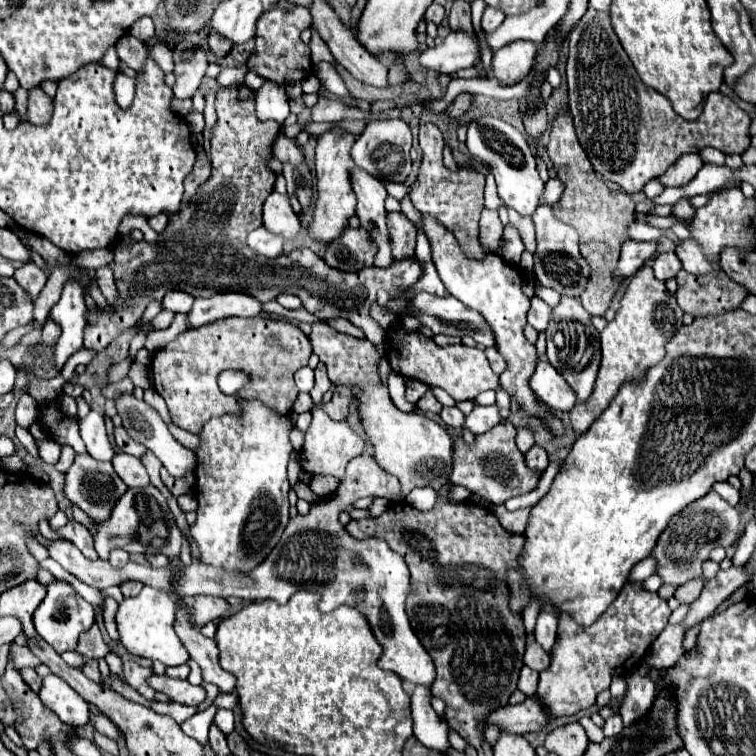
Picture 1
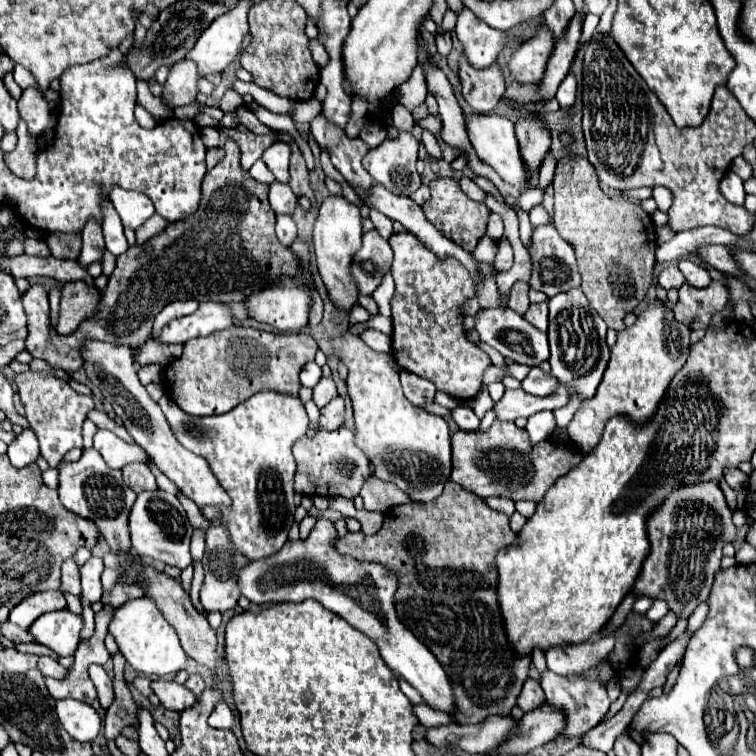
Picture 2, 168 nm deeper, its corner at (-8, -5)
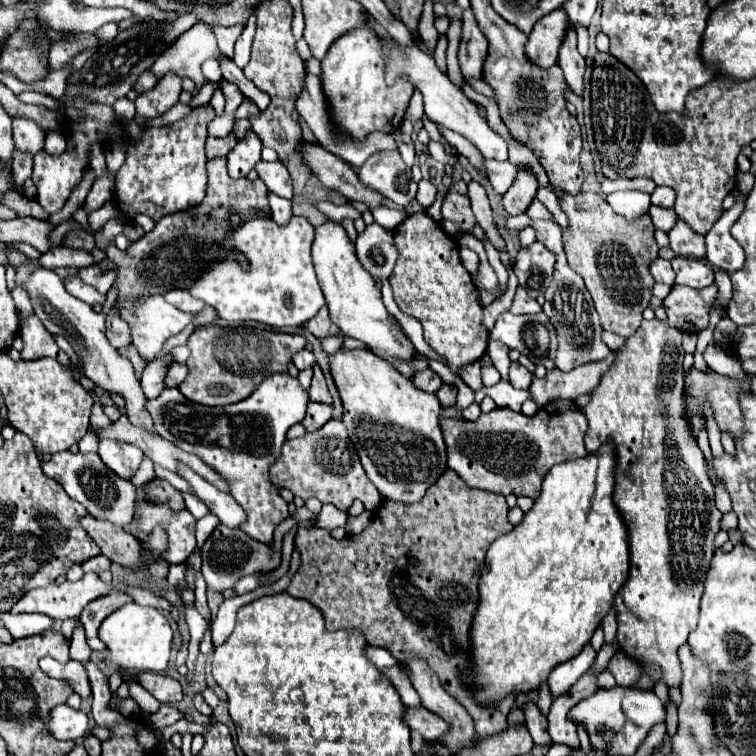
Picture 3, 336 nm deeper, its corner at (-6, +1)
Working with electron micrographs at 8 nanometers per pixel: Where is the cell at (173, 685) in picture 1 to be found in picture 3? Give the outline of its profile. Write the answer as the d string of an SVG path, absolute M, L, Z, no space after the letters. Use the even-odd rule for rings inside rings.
M141 672L141 674L137 674L137 682L147 692L151 692L161 704L173 704L183 698L183 688L181 688L179 680L175 680L171 676L163 676L163 674L155 674L155 672Z

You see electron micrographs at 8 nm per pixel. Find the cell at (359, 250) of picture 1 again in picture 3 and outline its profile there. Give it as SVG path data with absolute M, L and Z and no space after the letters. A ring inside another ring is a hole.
M373 222L357 236L355 246L357 246L357 256L361 266L377 282L391 276L397 260L397 248L393 244L393 234L389 230Z

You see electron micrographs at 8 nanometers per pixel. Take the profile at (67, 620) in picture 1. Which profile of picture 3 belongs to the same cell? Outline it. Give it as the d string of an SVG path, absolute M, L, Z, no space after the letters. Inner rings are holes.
M5 612L5 614L1 614L1 620L3 620L5 628L13 634L13 638L35 636L39 632L47 632L47 630L57 626L57 622L51 620L51 616L43 616L43 614L11 614L11 612Z

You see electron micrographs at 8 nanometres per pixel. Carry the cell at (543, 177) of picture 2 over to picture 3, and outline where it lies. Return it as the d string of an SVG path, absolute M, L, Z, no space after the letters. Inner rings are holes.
M539 186L539 190L537 190L537 200L547 206L547 210L553 214L555 222L557 222L561 228L567 226L567 216L563 216L563 212L561 212L561 208L559 208L559 202L557 202L557 196L555 196L555 192L553 192L549 186Z

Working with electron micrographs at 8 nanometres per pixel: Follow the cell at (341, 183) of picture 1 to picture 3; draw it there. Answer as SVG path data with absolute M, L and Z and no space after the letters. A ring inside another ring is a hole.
M327 220L321 226L315 226L315 240L313 240L313 264L319 276L321 290L327 298L327 308L331 320L339 326L345 336L357 338L373 348L375 354L385 358L413 358L413 346L403 330L395 328L389 322L389 312L381 302L381 292L375 288L375 280L371 274L359 264L355 254L355 244L349 240L341 222Z

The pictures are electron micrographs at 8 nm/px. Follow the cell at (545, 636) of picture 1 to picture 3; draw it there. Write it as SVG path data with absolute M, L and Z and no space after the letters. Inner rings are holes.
M587 644L579 656L563 662L563 664L557 664L553 670L551 670L551 676L549 676L549 688L551 688L551 696L559 696L563 692L567 692L571 688L571 684L575 684L575 680L587 672L591 668L591 664L595 662L595 656L597 656L597 650L591 648L591 644Z

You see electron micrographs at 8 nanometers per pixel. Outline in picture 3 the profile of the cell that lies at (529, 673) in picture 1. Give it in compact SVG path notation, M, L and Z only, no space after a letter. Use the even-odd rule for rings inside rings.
M527 702L523 706L523 712L525 712L525 722L527 722L527 728L533 736L533 742L535 744L551 744L551 738L547 734L547 718L541 714L537 704Z

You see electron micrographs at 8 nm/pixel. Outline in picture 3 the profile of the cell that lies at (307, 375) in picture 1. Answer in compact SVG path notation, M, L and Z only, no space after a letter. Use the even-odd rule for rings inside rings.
M301 350L293 356L293 364L297 366L297 370L307 370L315 364L315 356L309 350Z

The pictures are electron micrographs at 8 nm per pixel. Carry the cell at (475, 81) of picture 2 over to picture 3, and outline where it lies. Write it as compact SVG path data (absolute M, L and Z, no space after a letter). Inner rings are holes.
M471 10L463 12L463 34L457 58L461 74L467 82L483 80L483 64L487 60L487 38L477 28L477 20Z

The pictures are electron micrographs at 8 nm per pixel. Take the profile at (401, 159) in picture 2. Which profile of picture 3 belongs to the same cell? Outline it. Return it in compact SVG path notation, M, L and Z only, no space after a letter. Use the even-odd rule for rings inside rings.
M383 150L369 156L359 168L359 178L363 184L385 194L399 206L409 204L417 192L417 184L411 178L411 168L403 162L397 150Z

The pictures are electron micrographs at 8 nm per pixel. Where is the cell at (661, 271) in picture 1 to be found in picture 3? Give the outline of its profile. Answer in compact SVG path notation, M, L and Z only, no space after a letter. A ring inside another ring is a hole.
M657 258L657 260L651 264L651 274L653 274L655 282L663 282L663 284L667 284L667 286L673 286L673 284L675 284L675 272L673 272L669 260Z

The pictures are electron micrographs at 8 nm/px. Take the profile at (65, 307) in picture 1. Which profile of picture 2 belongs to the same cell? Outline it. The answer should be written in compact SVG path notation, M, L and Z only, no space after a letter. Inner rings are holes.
M89 218L85 228L83 228L83 250L79 256L79 262L83 266L101 260L101 254L105 250L105 242L103 242L103 234L101 234L101 224L97 218Z

